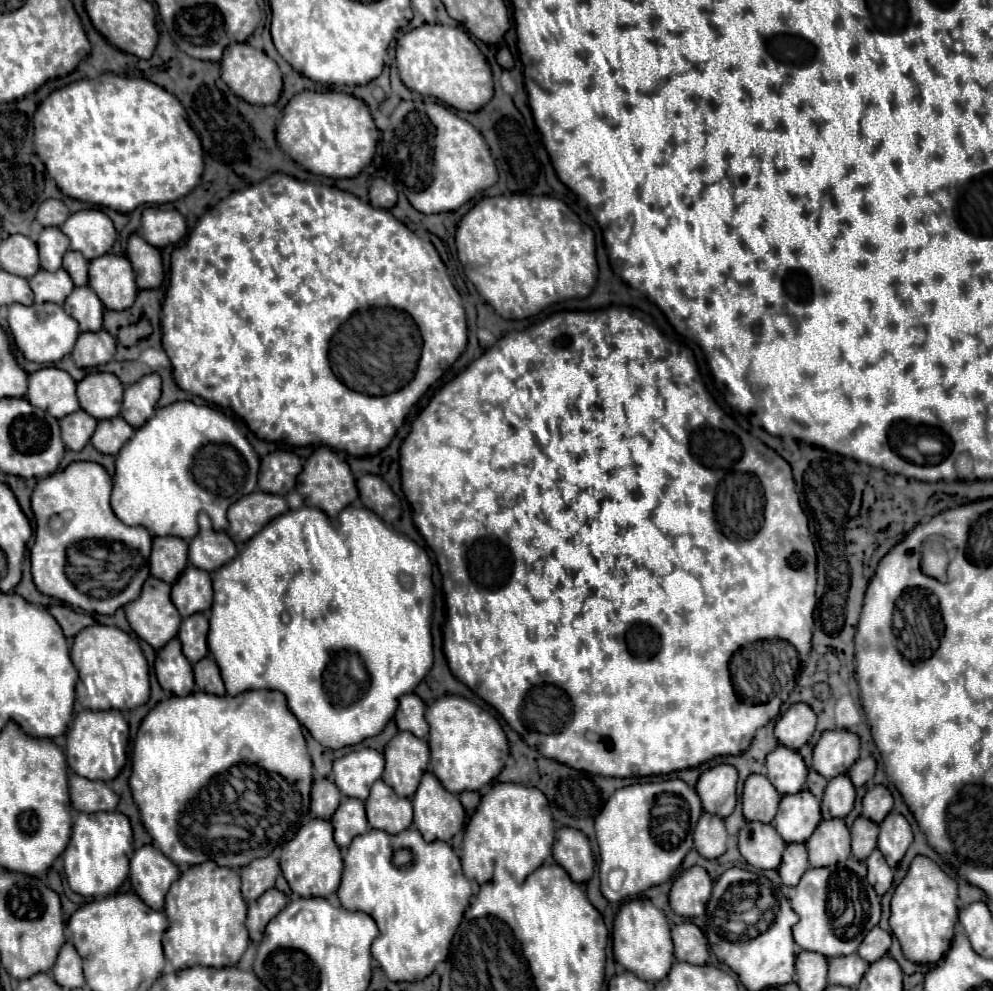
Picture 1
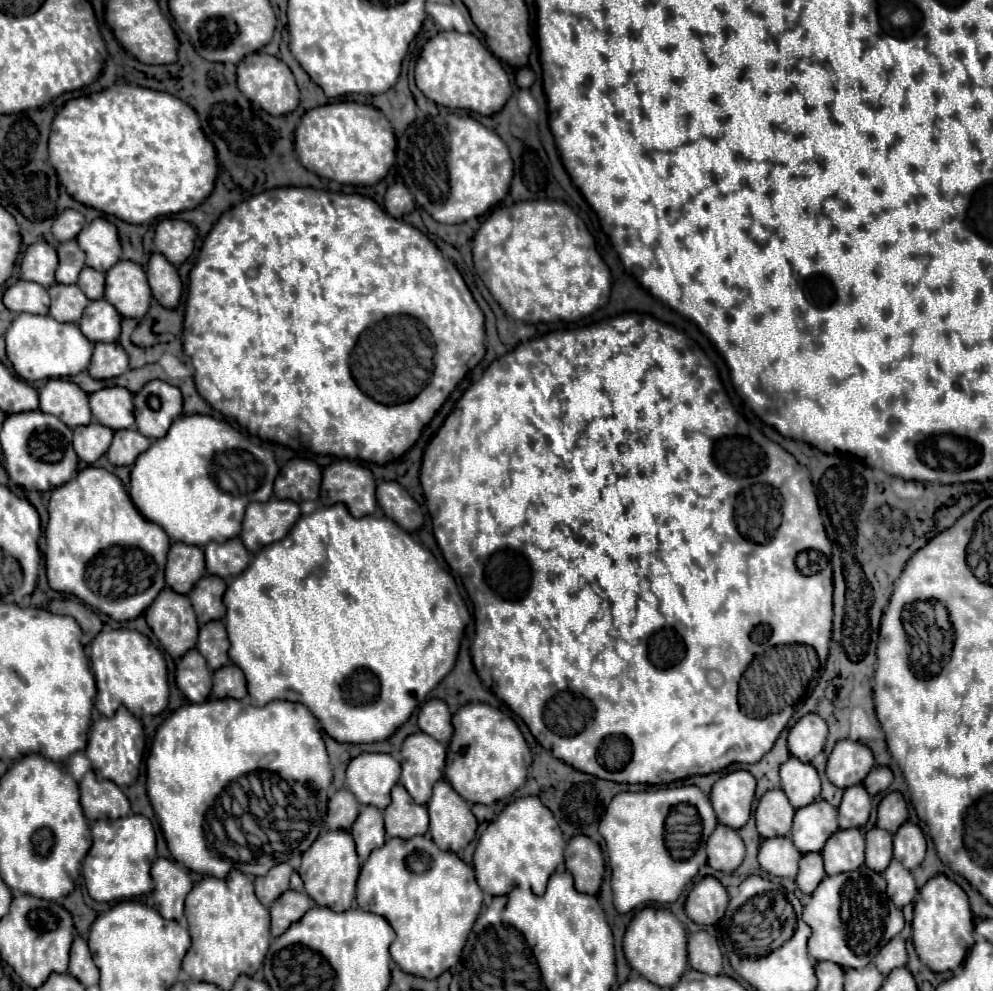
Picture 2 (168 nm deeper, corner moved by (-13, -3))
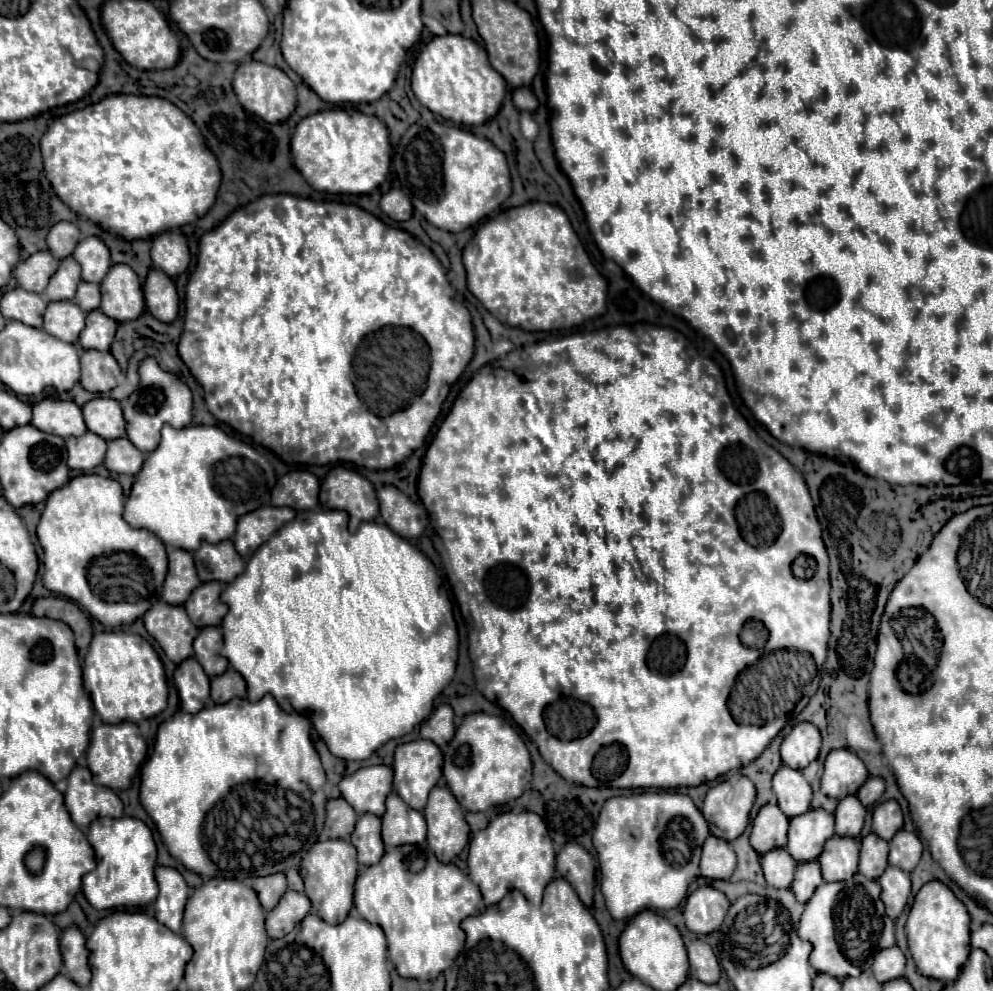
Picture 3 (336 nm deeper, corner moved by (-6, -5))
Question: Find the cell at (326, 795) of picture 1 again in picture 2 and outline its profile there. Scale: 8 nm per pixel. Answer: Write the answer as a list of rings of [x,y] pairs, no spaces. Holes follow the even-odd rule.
[[[338,790],[328,802],[326,824],[330,830],[350,830],[356,816],[360,812],[360,804],[348,790]]]

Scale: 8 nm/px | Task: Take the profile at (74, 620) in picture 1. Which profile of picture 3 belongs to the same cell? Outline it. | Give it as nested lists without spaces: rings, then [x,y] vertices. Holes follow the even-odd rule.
[[[47,596],[47,598],[37,598],[31,608],[33,616],[45,616],[45,618],[55,618],[65,622],[73,634],[75,634],[75,644],[79,650],[85,650],[91,642],[91,622],[89,618],[79,610],[79,606],[67,598],[57,598],[57,596]]]

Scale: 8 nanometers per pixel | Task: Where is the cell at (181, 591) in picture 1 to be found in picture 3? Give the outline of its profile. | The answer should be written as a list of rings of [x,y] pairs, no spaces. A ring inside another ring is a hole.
[[[203,582],[193,590],[189,600],[183,604],[191,622],[197,628],[219,626],[223,616],[227,614],[227,604],[221,602],[223,586],[219,582]]]

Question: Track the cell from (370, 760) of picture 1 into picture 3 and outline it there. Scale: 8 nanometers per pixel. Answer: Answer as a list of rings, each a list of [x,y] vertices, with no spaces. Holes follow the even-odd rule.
[[[365,766],[359,768],[355,774],[343,776],[339,782],[339,790],[341,796],[353,806],[353,810],[357,810],[357,814],[375,814],[375,816],[383,816],[385,812],[385,798],[391,792],[391,782],[393,782],[393,770],[389,766]]]

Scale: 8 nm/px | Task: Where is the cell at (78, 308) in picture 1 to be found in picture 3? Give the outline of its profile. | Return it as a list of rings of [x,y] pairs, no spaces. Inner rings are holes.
[[[91,310],[85,318],[85,328],[79,334],[81,348],[95,348],[95,350],[109,350],[113,336],[117,330],[117,322],[113,318],[101,314],[101,310]]]

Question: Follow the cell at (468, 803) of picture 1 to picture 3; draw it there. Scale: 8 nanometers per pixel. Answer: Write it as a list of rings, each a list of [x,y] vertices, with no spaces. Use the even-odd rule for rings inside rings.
[[[467,812],[467,822],[471,826],[471,832],[479,832],[479,830],[487,828],[489,816],[483,812]]]

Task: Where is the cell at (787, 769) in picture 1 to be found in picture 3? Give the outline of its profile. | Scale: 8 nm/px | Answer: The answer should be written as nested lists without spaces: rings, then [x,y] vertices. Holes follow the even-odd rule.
[[[781,766],[773,776],[773,792],[777,796],[779,808],[789,816],[797,816],[809,810],[811,804],[811,786],[801,774],[801,770]]]

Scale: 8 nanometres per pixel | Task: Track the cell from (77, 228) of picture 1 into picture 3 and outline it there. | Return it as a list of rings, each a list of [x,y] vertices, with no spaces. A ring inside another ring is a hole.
[[[87,236],[83,238],[73,252],[73,258],[81,266],[81,278],[87,282],[101,282],[101,278],[111,268],[111,256],[109,248],[99,236]]]

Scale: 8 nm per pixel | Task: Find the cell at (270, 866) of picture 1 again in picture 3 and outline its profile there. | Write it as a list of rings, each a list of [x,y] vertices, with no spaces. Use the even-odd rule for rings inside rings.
[[[281,872],[271,874],[271,876],[263,876],[263,878],[255,878],[255,880],[251,882],[251,886],[253,886],[253,890],[257,892],[261,906],[263,906],[267,912],[273,910],[273,906],[277,906],[281,894],[287,890],[285,874],[281,874]]]

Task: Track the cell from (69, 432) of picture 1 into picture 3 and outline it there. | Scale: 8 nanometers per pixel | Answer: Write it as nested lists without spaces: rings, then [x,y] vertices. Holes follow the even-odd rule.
[[[85,432],[83,436],[71,436],[65,440],[65,444],[69,452],[67,466],[83,472],[89,472],[95,466],[99,466],[107,450],[107,440],[103,440],[93,432]]]

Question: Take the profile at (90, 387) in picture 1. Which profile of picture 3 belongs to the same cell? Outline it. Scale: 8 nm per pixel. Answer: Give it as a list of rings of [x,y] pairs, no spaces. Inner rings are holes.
[[[93,398],[83,406],[83,418],[91,432],[99,434],[105,440],[125,436],[125,420],[121,404],[113,398]]]

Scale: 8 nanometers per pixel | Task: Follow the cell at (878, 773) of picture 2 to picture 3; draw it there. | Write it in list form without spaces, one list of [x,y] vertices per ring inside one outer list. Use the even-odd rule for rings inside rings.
[[[869,776],[865,784],[857,790],[857,798],[861,800],[863,806],[869,806],[883,794],[883,790],[885,790],[885,780],[879,776]]]

